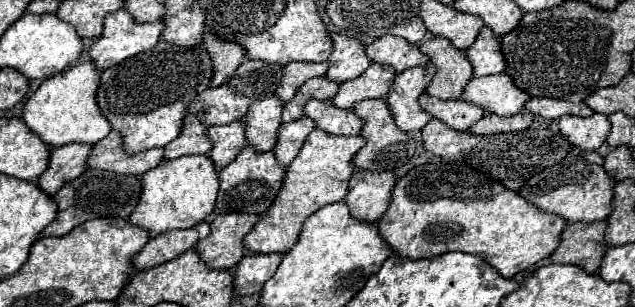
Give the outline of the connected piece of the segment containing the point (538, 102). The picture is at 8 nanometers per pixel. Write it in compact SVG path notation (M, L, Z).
M534 97L526 103L526 111L542 115L546 119L558 119L564 115L580 115L580 117L590 117L594 111L586 103L568 103L562 99L552 99L552 97Z

